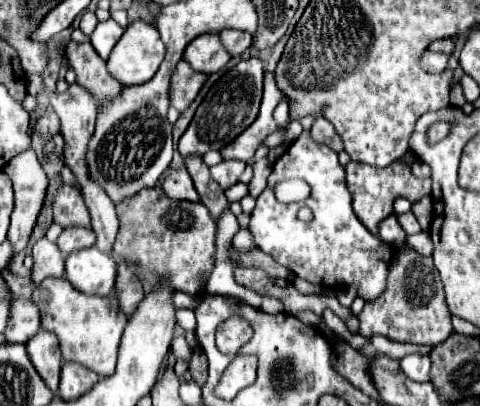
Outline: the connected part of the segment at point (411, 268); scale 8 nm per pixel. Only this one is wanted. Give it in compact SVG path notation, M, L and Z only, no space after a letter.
M402 245L400 251L394 255L394 265L390 265L384 293L364 305L358 321L358 333L362 337L384 335L398 343L416 343L430 347L446 341L446 337L450 337L454 329L450 321L450 311L444 301L442 281L438 277L438 269L434 269L432 257L424 257Z

